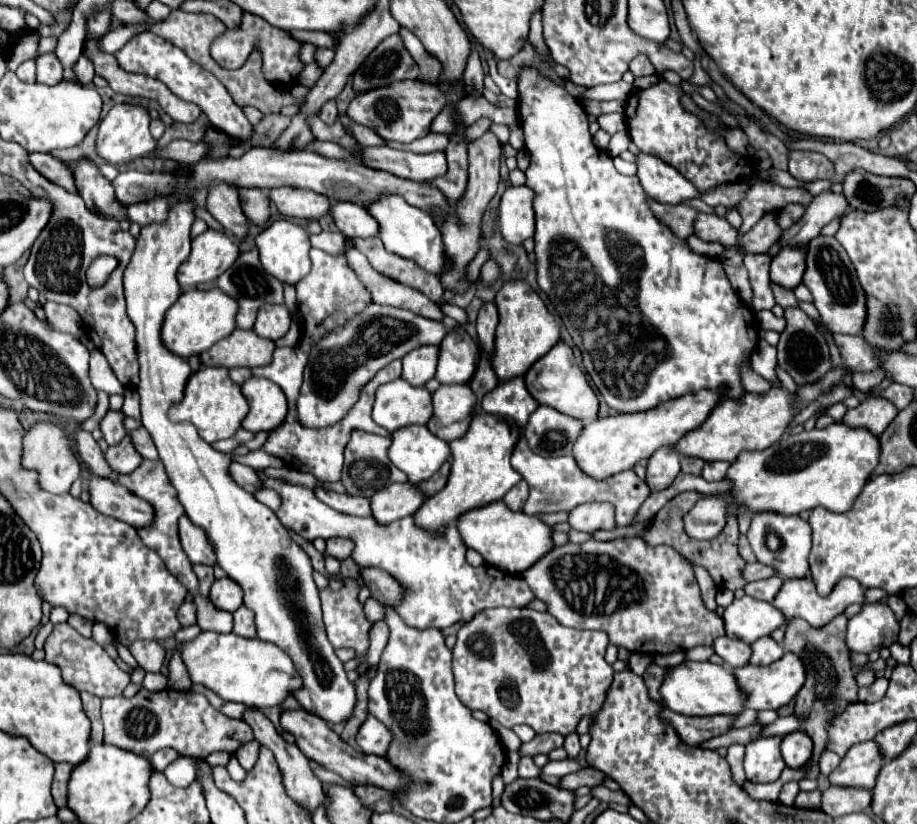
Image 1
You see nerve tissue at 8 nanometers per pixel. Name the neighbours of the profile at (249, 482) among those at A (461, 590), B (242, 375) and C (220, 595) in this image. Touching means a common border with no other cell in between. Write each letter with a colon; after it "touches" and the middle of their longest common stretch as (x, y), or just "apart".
A: touches (261, 479)
B: apart
C: apart

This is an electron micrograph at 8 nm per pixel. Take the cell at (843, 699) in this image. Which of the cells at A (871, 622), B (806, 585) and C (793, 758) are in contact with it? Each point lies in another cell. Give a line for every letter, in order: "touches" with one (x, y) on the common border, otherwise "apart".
A: touches (845, 637)
B: touches (811, 624)
C: touches (812, 742)

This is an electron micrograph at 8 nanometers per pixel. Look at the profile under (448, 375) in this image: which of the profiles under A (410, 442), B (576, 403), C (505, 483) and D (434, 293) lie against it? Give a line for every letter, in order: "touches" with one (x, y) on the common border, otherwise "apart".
A: apart
B: apart
C: apart
D: apart

